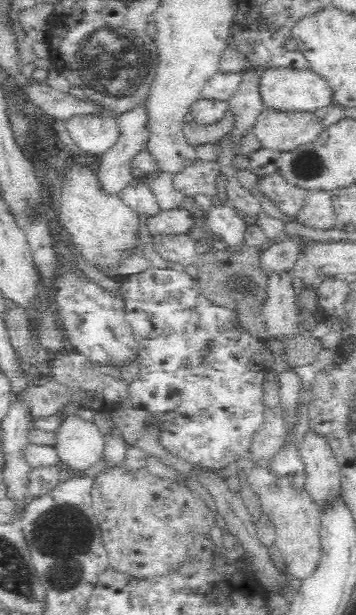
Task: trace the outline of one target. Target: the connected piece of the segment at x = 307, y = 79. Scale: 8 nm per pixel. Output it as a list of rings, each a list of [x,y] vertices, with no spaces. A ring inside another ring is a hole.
[[[291,67],[268,68],[259,73],[259,90],[264,106],[286,111],[309,111],[326,107],[333,101],[334,88],[324,76],[312,70]]]

